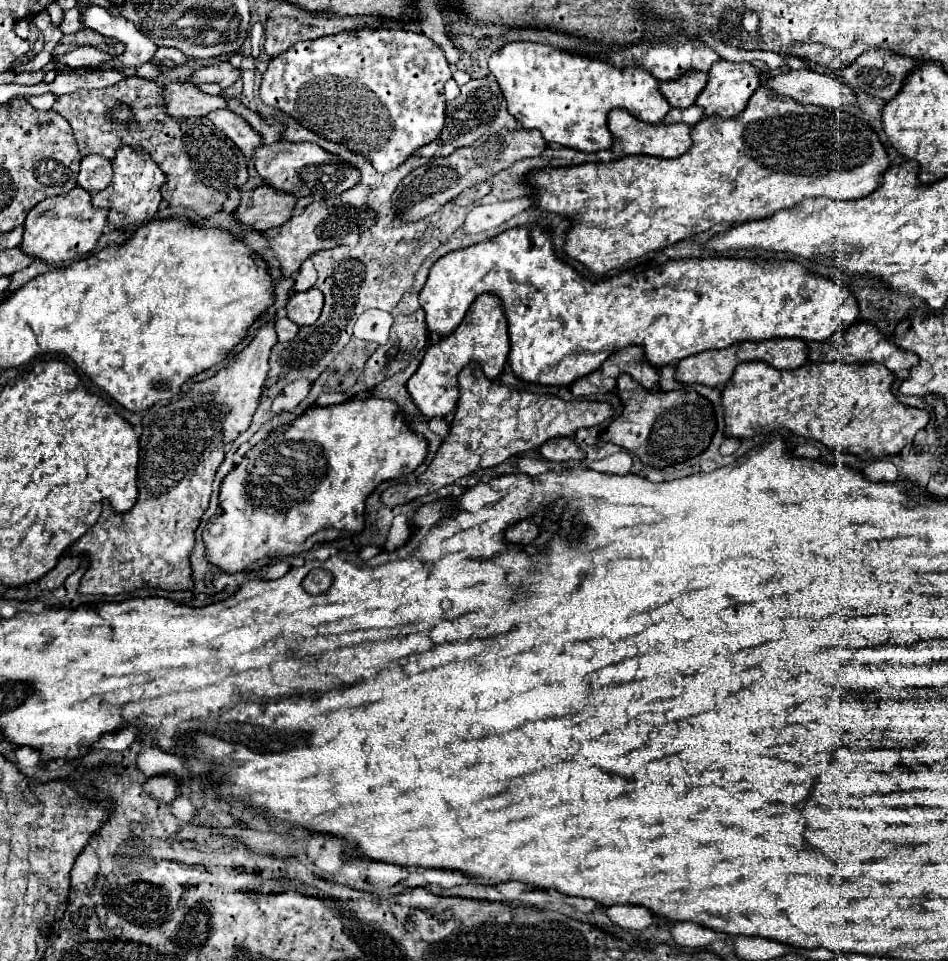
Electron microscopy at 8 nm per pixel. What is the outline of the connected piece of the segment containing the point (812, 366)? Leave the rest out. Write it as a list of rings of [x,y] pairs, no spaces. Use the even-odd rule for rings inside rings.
[[[750,361],[740,363],[722,391],[722,405],[724,405],[724,421],[726,421],[726,435],[746,439],[756,435],[758,431],[774,431],[774,429],[790,429],[796,435],[820,441],[825,446],[838,452],[850,452],[860,457],[892,457],[898,455],[908,437],[914,437],[920,429],[926,427],[930,415],[924,409],[902,405],[896,395],[892,393],[894,373],[890,373],[880,363],[804,363],[798,369],[780,371],[764,361]]]

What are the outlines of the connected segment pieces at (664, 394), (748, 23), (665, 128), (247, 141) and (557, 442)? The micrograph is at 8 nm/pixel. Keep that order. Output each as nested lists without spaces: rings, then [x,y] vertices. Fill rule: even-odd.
[[[620,375],[616,393],[624,403],[624,411],[618,419],[610,423],[602,439],[638,455],[644,465],[660,469],[674,463],[682,463],[692,455],[704,453],[704,449],[710,445],[710,439],[716,431],[714,407],[694,389],[648,391],[640,387],[640,383],[636,383],[630,375]]]
[[[746,11],[744,19],[742,19],[742,27],[744,27],[752,37],[756,37],[756,31],[758,31],[758,17],[756,17],[756,13]]]
[[[616,107],[608,113],[608,129],[614,137],[614,143],[610,147],[612,159],[622,159],[628,155],[650,155],[650,157],[660,157],[660,159],[674,159],[692,147],[688,125],[684,125],[684,123],[648,125],[620,107]]]
[[[216,109],[216,111],[210,111],[210,115],[206,117],[216,127],[220,127],[244,151],[248,159],[252,159],[252,151],[262,145],[260,135],[240,115],[232,113],[230,109]]]
[[[556,437],[550,439],[540,447],[540,453],[546,461],[570,461],[570,459],[584,459],[584,451],[572,437]]]

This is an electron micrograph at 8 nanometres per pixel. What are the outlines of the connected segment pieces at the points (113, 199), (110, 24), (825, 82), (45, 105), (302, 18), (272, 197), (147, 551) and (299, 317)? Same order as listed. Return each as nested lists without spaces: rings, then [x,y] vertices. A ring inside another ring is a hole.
[[[120,145],[110,163],[114,167],[112,183],[104,191],[98,191],[92,197],[92,205],[94,207],[110,207],[108,223],[112,223],[114,227],[126,227],[126,225],[132,225],[132,223],[150,221],[154,217],[154,213],[158,211],[160,201],[162,201],[160,187],[168,181],[166,175],[152,161],[148,151],[134,149],[130,145]]]
[[[88,5],[84,11],[84,25],[98,31],[104,37],[112,37],[124,45],[124,53],[118,55],[110,65],[114,69],[126,69],[126,67],[140,67],[144,63],[150,63],[156,53],[156,43],[140,33],[132,21],[126,21],[124,17],[110,13],[108,9],[100,5]]]
[[[810,69],[788,71],[778,77],[768,79],[768,89],[776,97],[788,97],[802,105],[818,105],[818,107],[840,107],[856,103],[856,95],[852,89],[838,81],[838,77],[822,75]]]
[[[44,93],[44,95],[38,95],[38,97],[26,97],[26,99],[30,101],[32,107],[44,111],[44,109],[52,109],[52,105],[54,105],[54,101],[56,101],[58,97],[56,97],[54,93]]]
[[[278,3],[278,7],[270,13],[268,21],[266,21],[266,41],[264,41],[264,49],[268,55],[278,57],[280,53],[284,53],[288,47],[292,47],[298,41],[306,41],[306,39],[316,39],[316,37],[324,37],[324,35],[334,35],[340,31],[356,31],[360,27],[380,27],[380,19],[376,17],[336,17],[336,15],[320,15],[320,17],[306,17],[306,11],[302,11],[300,7],[292,5],[292,3]]]
[[[260,185],[242,193],[236,215],[244,229],[268,231],[284,225],[294,215],[294,205],[294,195],[272,191],[268,185]]]
[[[274,323],[260,327],[256,337],[246,349],[242,349],[226,367],[222,367],[214,377],[204,381],[194,381],[190,391],[182,397],[162,405],[156,411],[148,411],[142,419],[140,433],[140,465],[138,465],[138,501],[128,513],[112,511],[110,503],[102,503],[100,519],[82,535],[72,547],[72,555],[82,551],[90,557],[90,565],[82,577],[80,593],[82,595],[118,595],[132,593],[136,589],[190,589],[192,587],[192,567],[190,553],[194,549],[194,531],[210,503],[212,479],[224,461],[228,445],[250,427],[252,415],[256,413],[262,383],[268,375],[268,357],[270,347],[276,343]]]
[[[310,289],[304,293],[294,293],[286,305],[288,319],[292,319],[296,325],[314,325],[320,317],[324,305],[324,295],[318,289]]]

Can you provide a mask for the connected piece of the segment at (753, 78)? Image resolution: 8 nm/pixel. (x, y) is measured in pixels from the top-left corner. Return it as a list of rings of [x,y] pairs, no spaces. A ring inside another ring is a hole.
[[[716,61],[710,71],[708,71],[708,83],[704,87],[704,91],[700,93],[700,97],[696,99],[696,105],[700,105],[704,109],[706,115],[720,115],[724,119],[738,115],[740,111],[744,111],[748,99],[752,97],[752,93],[760,87],[760,71],[750,65],[750,63],[730,63],[730,61]]]

